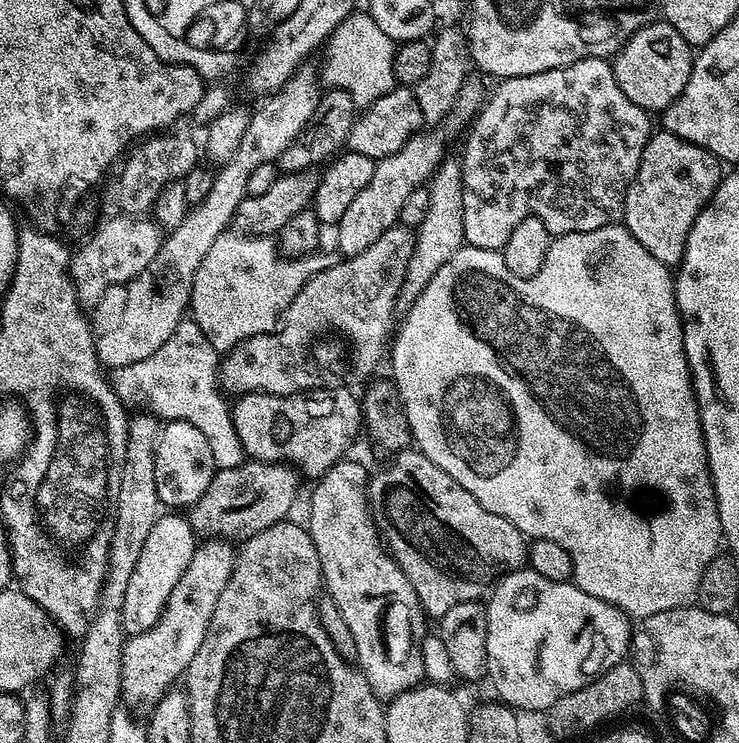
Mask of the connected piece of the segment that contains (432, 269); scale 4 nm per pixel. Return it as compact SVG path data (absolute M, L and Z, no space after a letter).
M445 158L440 164L439 170L434 173L428 189L428 205L424 211L422 222L415 229L414 250L410 256L410 266L406 268L406 278L402 282L402 290L396 299L397 313L403 314L412 307L412 303L420 297L422 290L430 286L430 278L454 258L459 248L465 247L464 243L464 179L460 169L459 159Z

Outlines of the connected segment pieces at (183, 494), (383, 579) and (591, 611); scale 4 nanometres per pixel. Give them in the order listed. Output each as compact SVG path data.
M169 420L161 427L160 441L156 444L154 458L154 482L158 486L158 498L168 510L188 510L206 494L210 482L217 474L214 453L206 442L206 434L190 422Z
M352 459L338 461L315 481L306 527L318 550L323 587L332 595L331 603L345 619L356 643L355 663L376 696L391 698L425 679L422 645L426 613L414 586L376 531L365 488L370 472Z
M521 570L519 572L510 572L507 576L503 577L491 589L491 596L492 601L487 601L486 604L488 610L488 633L486 634L486 650L488 651L487 671L490 673L490 676L496 679L496 692L500 695L497 697L510 708L515 708L522 712L544 712L551 708L554 701L558 698L562 698L566 694L578 690L583 684L591 684L597 676L604 675L615 664L621 663L627 657L624 655L628 652L629 617L625 616L613 604L607 604L590 594L586 594L582 589L577 588L575 583L559 584L558 582L550 582L546 578L542 578L542 574L531 570Z

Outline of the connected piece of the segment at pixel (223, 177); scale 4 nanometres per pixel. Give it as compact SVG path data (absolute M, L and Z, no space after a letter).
M308 67L297 68L296 73L286 82L286 86L272 93L261 103L264 105L260 109L255 109L251 113L248 128L244 132L234 158L219 167L213 177L209 193L200 204L189 209L182 225L161 239L158 254L154 254L154 262L150 262L150 266L142 270L142 274L138 274L133 280L116 284L113 288L105 290L102 299L94 306L93 312L96 313L91 313L90 323L96 338L96 353L100 355L105 365L119 366L142 362L142 358L150 358L150 354L154 354L154 350L158 350L158 346L162 346L162 342L166 342L166 338L174 334L174 326L180 324L191 303L194 275L210 252L210 248L214 246L214 242L231 227L231 220L237 217L237 208L248 193L247 179L250 178L252 171L259 166L279 161L286 147L293 144L300 133L306 129L309 121L315 117L315 107L318 106L322 95L322 84L318 79L317 69Z

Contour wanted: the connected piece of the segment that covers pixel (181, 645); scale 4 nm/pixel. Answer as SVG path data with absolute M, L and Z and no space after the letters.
M205 539L192 555L190 566L182 574L178 586L174 586L174 594L170 594L159 622L142 634L127 637L120 671L120 691L123 703L128 703L129 709L139 704L155 706L175 685L172 683L187 673L190 662L194 662L194 654L198 654L198 646L202 646L206 638L214 606L218 606L218 594L226 590L226 582L230 582L237 559L237 549L229 541Z

